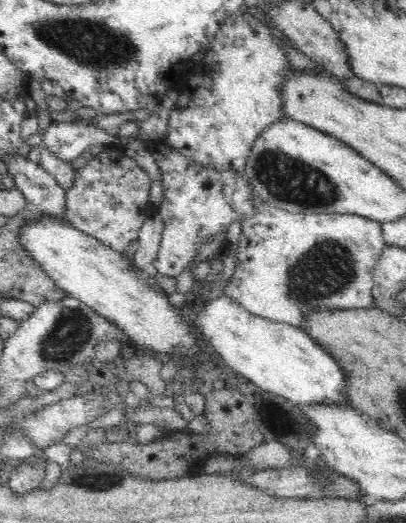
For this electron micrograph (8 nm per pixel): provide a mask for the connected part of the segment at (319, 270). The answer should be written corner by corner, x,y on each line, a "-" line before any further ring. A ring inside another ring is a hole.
264,203
250,220
242,223
241,235
236,244
234,273
224,295
249,313
303,330
303,320
312,308
361,309
373,305
373,268
386,246
378,221
342,213
292,213

